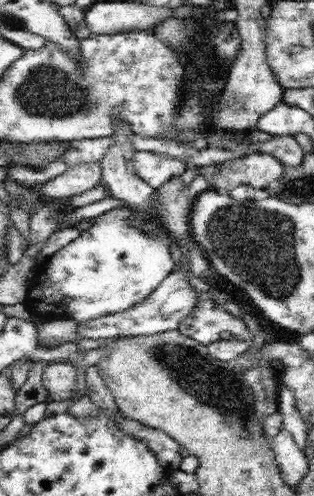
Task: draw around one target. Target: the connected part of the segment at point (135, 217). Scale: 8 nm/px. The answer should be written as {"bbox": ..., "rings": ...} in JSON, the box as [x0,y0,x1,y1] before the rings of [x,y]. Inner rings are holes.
{"bbox":[24,205,176,321],"rings":[[[129,205],[120,206],[115,209],[105,211],[105,213],[101,213],[101,215],[94,217],[92,219],[91,227],[83,230],[77,239],[73,239],[71,243],[67,243],[67,245],[61,247],[61,249],[48,258],[43,265],[38,265],[40,272],[30,281],[30,289],[28,290],[24,303],[34,314],[42,318],[45,317],[54,320],[69,317],[76,321],[87,321],[87,319],[95,319],[95,317],[107,315],[107,313],[125,311],[127,307],[131,307],[131,305],[139,303],[139,300],[145,299],[145,297],[147,297],[164,279],[167,279],[171,273],[175,273],[176,264],[173,262],[173,253],[171,253],[171,249],[173,249],[173,241],[176,243],[175,236],[173,236],[172,233],[164,227],[164,225],[162,225],[160,216],[158,216],[155,212],[152,212],[151,214],[143,213],[142,211],[139,211]],[[135,223],[151,223],[154,230],[153,232],[144,231],[143,229],[139,229],[139,227],[135,227]]]}

